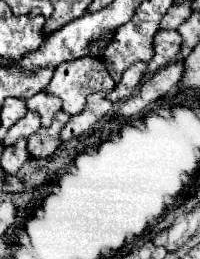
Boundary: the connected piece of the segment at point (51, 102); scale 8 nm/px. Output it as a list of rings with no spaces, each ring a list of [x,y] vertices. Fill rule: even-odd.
[[[40,91],[34,97],[28,97],[26,103],[28,103],[30,111],[40,113],[42,125],[48,125],[48,121],[52,121],[52,117],[62,109],[62,101],[54,95],[48,95],[46,91]]]

